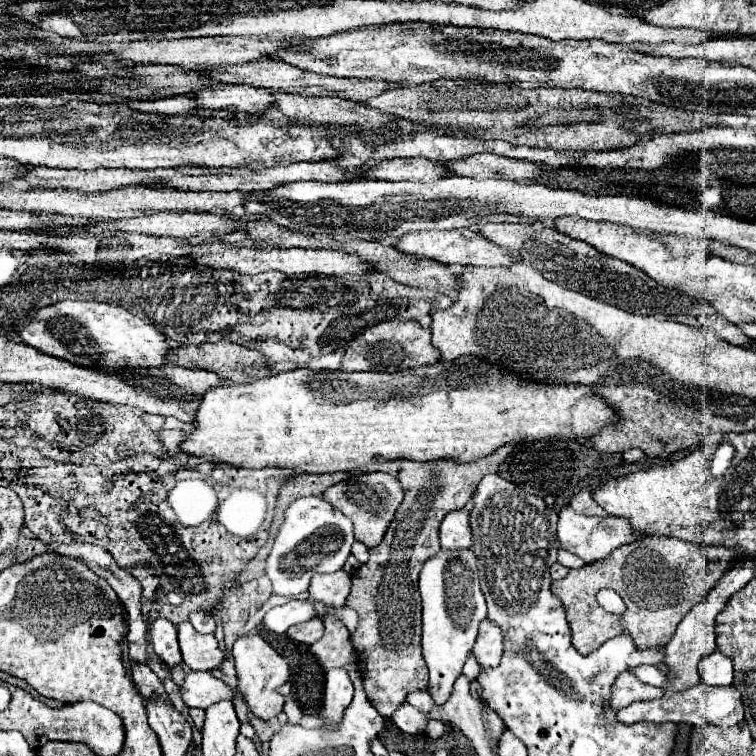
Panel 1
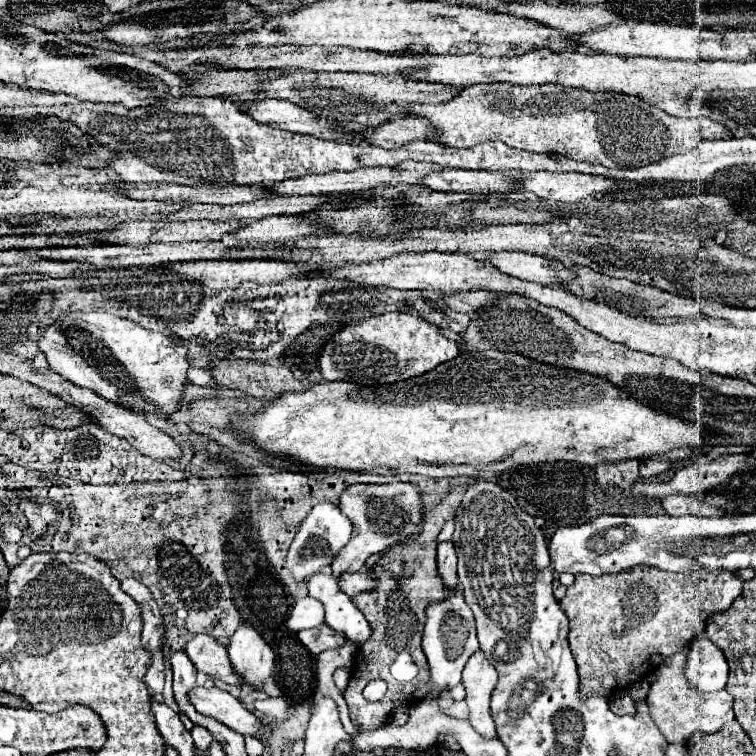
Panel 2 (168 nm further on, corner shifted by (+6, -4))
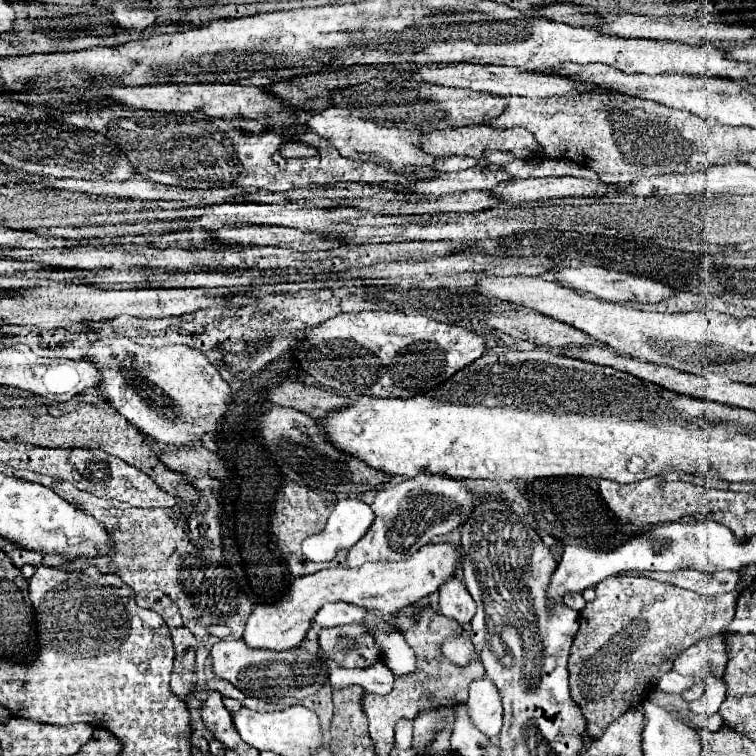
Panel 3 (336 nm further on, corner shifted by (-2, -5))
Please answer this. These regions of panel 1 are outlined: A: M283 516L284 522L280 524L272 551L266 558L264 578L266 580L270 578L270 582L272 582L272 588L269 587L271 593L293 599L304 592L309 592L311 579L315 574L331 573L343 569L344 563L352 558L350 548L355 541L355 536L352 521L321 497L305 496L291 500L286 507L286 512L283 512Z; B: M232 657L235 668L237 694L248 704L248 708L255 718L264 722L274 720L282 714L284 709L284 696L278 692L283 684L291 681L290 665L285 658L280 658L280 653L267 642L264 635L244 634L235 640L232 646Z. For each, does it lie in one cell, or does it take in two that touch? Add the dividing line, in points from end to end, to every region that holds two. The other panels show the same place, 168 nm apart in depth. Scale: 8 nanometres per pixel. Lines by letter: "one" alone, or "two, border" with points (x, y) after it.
A: one
B: one

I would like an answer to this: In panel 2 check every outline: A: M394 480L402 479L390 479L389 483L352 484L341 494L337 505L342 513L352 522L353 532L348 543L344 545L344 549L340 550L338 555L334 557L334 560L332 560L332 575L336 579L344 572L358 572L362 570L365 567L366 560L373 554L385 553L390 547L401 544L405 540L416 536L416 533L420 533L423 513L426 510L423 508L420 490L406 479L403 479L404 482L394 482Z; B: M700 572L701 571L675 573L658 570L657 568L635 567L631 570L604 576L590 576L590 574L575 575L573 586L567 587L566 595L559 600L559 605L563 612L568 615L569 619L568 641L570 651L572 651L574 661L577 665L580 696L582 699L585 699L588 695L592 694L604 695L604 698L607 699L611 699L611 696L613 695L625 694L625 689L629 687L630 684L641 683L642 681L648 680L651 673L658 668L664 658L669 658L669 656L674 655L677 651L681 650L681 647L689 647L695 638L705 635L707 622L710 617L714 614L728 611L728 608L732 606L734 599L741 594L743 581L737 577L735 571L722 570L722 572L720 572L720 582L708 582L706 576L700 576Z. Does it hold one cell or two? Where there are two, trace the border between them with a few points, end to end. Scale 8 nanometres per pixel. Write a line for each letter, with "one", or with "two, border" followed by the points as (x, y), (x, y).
A: one
B: one

